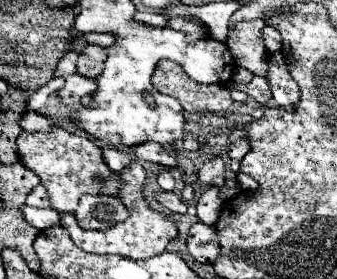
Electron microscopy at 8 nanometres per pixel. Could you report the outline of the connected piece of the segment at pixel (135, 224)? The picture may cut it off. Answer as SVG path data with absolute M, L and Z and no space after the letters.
M137 163L128 165L128 169L124 169L120 173L124 185L122 185L122 191L118 193L124 201L124 205L130 209L130 217L124 221L124 223L118 223L106 231L82 231L72 217L64 215L62 219L62 227L68 229L72 241L76 247L80 247L82 251L88 251L88 253L94 253L94 255L104 255L104 253L110 253L110 255L122 255L122 257L130 257L130 259L148 259L148 257L154 257L154 255L160 255L164 251L164 247L168 245L170 239L176 237L176 225L174 221L166 221L166 217L150 217L150 205L144 201L140 189L143 188L146 179L146 172L144 168Z

